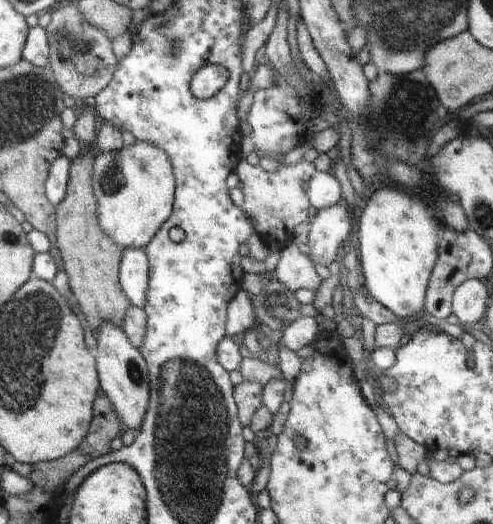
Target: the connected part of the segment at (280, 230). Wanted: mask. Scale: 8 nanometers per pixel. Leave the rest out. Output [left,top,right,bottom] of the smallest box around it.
[237,160,315,274]

